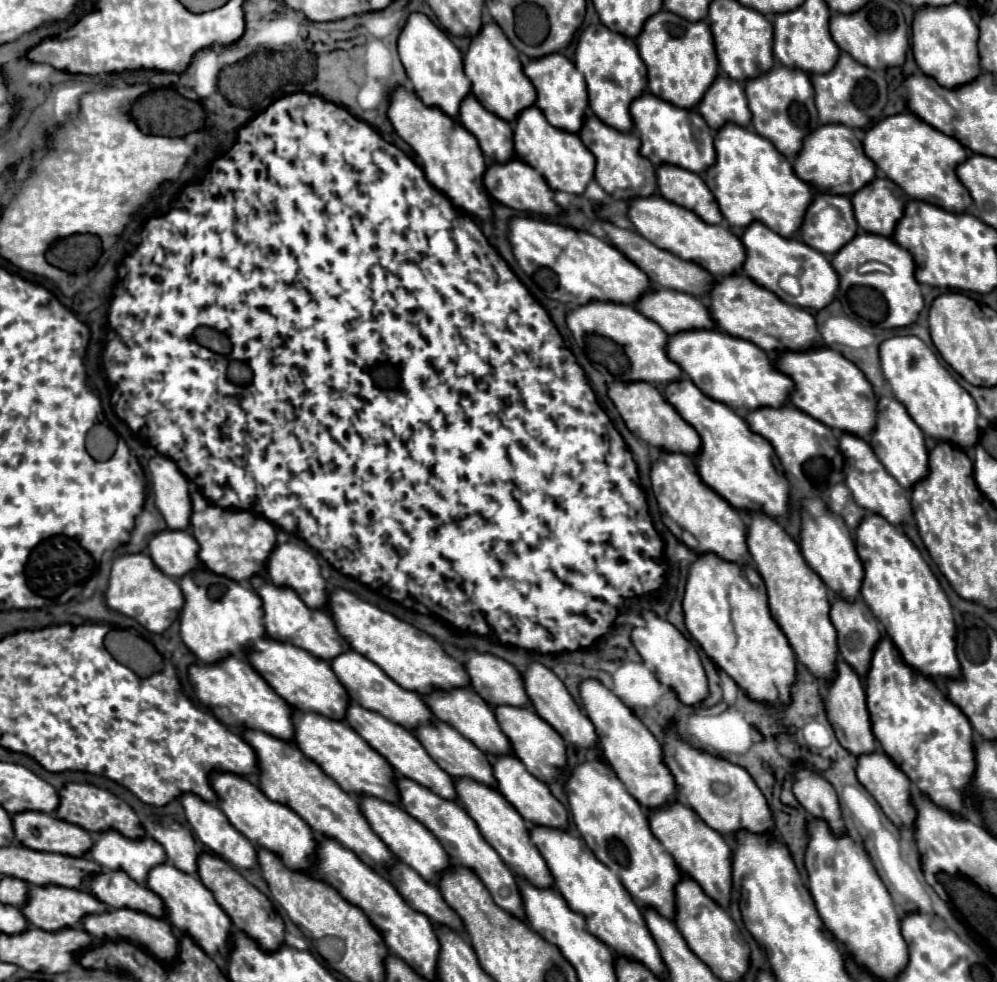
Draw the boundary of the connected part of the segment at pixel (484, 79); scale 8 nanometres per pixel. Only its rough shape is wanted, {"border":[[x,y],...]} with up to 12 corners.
{"border":[[496,23],[464,55],[474,97],[508,123],[536,101]]}

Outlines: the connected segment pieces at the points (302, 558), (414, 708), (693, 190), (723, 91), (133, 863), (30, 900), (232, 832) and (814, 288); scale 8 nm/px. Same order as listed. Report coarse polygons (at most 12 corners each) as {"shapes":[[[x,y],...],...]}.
{"shapes":[[[276,543],[266,567],[274,585],[308,607],[326,605],[326,585],[310,549]],[[356,651],[330,661],[354,703],[412,731],[432,713]],[[664,163],[658,193],[706,223],[722,213],[698,173]],[[718,75],[698,105],[714,131],[728,121],[748,127],[744,85]],[[100,833],[90,857],[142,885],[166,859],[152,837]],[[30,885],[20,907],[44,931],[78,927],[106,907],[92,893]],[[180,795],[196,837],[236,867],[256,867],[256,847],[216,803]],[[758,221],[742,271],[782,301],[822,309],[836,273],[820,251]]]}

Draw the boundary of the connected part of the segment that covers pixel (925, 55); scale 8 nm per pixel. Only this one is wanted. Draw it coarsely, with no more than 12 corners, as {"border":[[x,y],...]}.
{"border":[[960,3],[920,7],[912,53],[954,89],[980,75],[978,27]]}

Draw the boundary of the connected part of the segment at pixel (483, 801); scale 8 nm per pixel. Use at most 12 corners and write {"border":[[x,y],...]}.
{"border":[[454,779],[456,801],[508,869],[532,885],[552,875],[526,821],[498,789]]}

